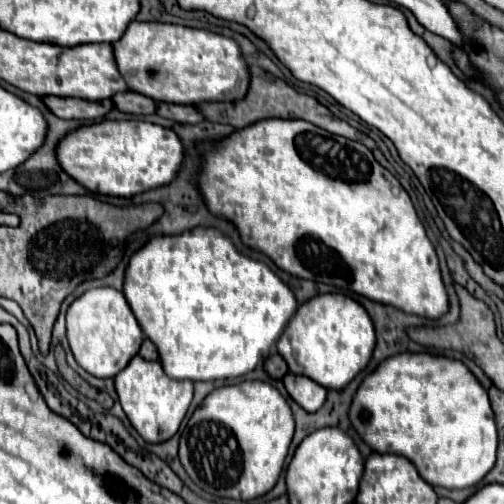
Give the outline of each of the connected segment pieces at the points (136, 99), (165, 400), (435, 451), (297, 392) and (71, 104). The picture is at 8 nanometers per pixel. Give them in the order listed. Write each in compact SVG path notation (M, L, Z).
M138 92L116 94L116 98L112 102L114 102L114 108L118 108L120 112L126 112L126 114L154 114L156 112L156 102Z
M134 356L132 362L114 378L114 386L126 418L146 442L166 442L172 438L192 402L190 380L172 380L164 374L160 362L148 362L140 356Z
M404 352L386 358L358 386L348 408L348 418L358 436L374 452L390 452L408 458L430 486L450 490L476 486L496 462L498 434L488 394L474 374L454 358L430 352Z
M288 372L284 376L284 386L290 398L298 402L306 412L316 412L326 400L326 388L304 376L296 376Z
M42 98L42 102L64 120L102 120L108 112L100 102L84 102L82 98Z

